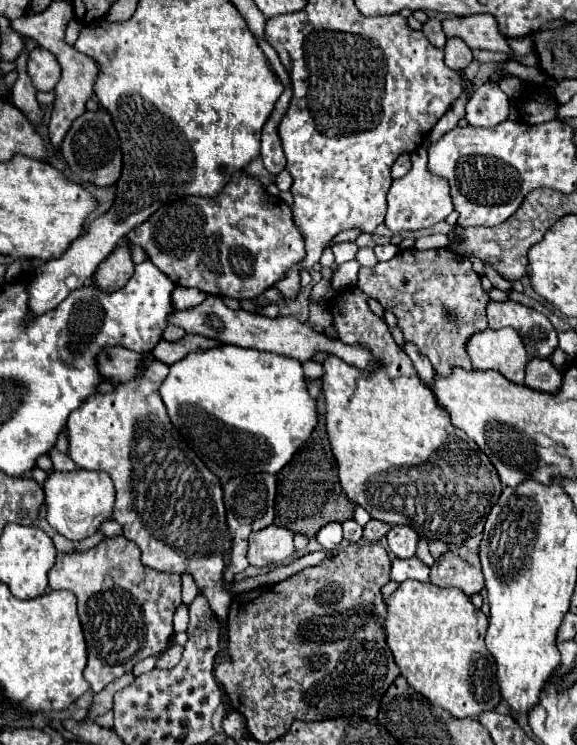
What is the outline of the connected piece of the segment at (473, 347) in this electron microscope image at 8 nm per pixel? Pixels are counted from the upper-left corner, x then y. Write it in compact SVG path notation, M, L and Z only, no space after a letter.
M486 328L468 340L468 354L476 370L498 370L504 378L524 384L528 352L514 328Z

